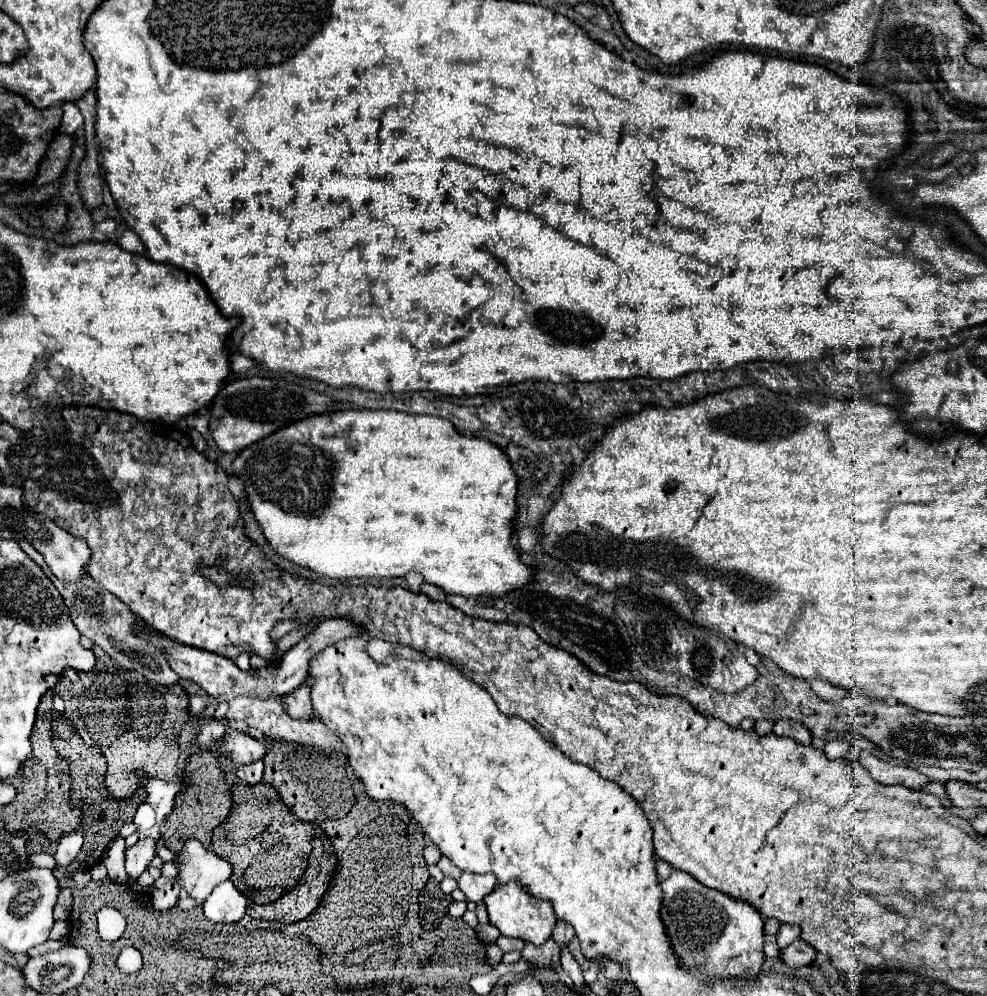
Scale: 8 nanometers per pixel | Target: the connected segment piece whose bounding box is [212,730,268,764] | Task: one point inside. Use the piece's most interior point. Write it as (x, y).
(243, 747)

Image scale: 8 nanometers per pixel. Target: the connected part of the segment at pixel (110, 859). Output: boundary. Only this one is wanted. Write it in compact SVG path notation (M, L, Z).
M116 838L112 840L108 852L106 852L106 858L104 858L104 864L108 868L108 876L112 882L120 882L120 884L126 884L130 878L126 876L124 872L124 852L126 852L126 844L124 844L124 838Z

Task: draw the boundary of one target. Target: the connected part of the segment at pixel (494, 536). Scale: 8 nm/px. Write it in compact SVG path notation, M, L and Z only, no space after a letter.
M340 410L330 414L314 414L310 418L292 422L272 436L258 440L254 446L240 450L232 462L234 476L244 482L250 512L270 548L284 560L296 566L308 568L318 576L328 578L400 578L410 572L422 574L428 584L442 588L446 594L480 596L480 594L504 594L532 580L532 570L520 560L518 552L510 544L512 518L516 514L516 474L510 468L506 454L492 442L462 436L456 432L452 422L426 414L406 414L398 410Z

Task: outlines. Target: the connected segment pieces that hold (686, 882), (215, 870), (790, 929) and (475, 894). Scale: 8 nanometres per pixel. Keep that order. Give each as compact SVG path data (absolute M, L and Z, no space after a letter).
M674 870L668 880L662 882L664 890L664 904L662 904L662 920L666 930L670 932L670 940L674 944L674 952L678 958L690 968L710 968L710 980L716 976L754 976L760 972L764 964L764 922L762 914L754 910L752 904L744 900L734 900L718 890L710 890L708 886L700 884L696 878L682 870Z
M198 838L186 840L176 858L176 868L180 886L184 886L186 892L198 902L204 902L214 886L228 880L232 874L232 866L212 850L204 848Z
M780 924L780 930L778 930L778 946L780 946L780 950L786 948L788 944L792 944L798 936L800 936L800 928L798 926Z
M464 872L458 878L458 888L472 902L482 902L496 886L498 886L498 880L496 880L494 874L472 874L472 872Z

